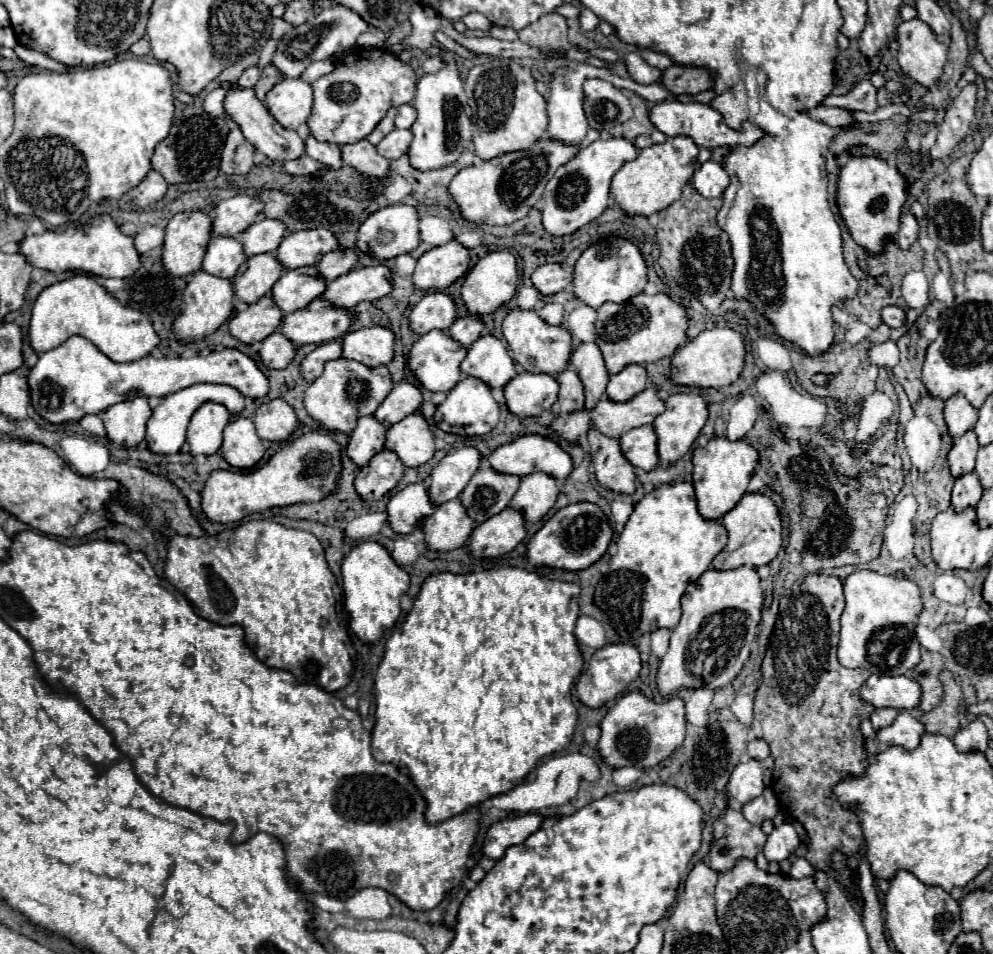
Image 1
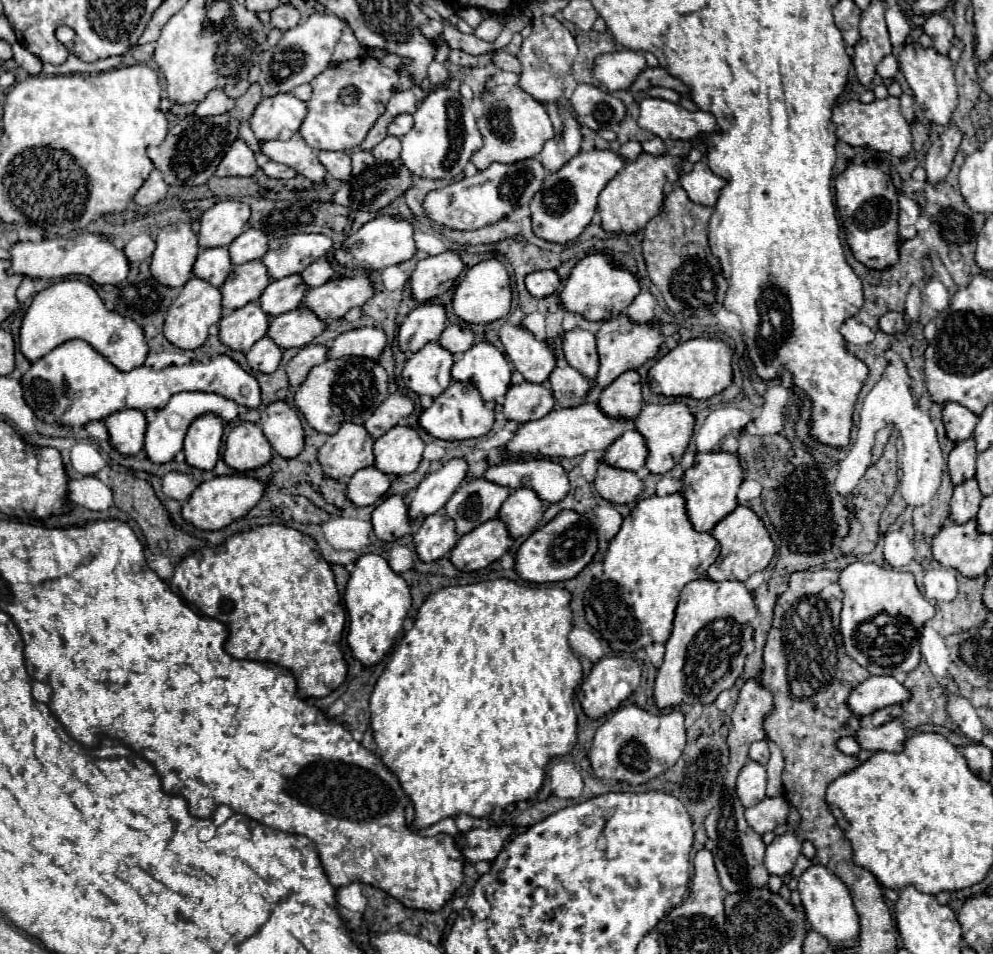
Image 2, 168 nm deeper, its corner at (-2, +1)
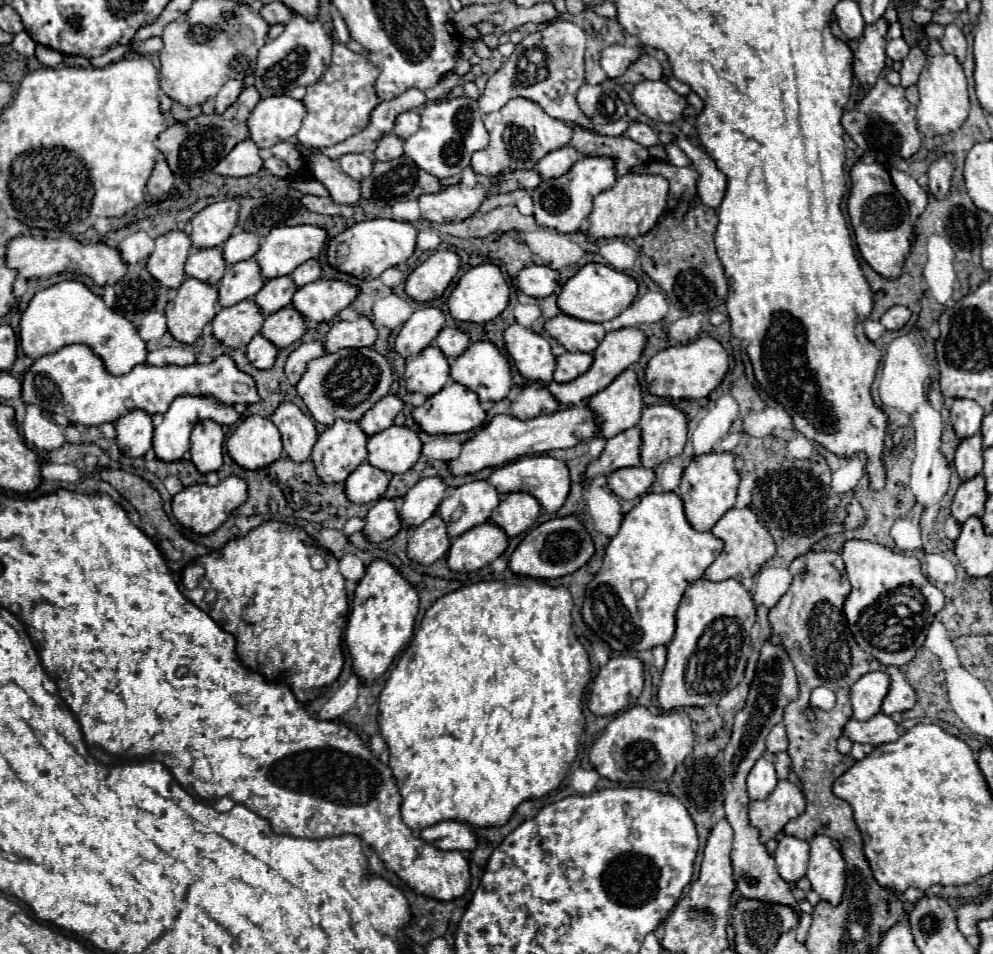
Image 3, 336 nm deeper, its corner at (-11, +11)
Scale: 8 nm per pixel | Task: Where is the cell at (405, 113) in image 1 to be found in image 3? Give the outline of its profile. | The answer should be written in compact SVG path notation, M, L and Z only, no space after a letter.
M405 111L397 117L395 127L393 127L393 135L397 135L399 139L409 139L415 131L419 129L419 115L417 111Z

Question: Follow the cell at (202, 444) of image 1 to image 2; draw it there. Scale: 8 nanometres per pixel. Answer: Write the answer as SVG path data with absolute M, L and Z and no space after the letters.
M204 413L194 419L184 439L186 463L190 467L210 471L214 469L220 453L224 421L214 413Z

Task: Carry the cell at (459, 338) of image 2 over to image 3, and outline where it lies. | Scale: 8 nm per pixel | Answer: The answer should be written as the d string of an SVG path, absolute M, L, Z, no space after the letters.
M445 327L445 329L439 331L435 343L437 343L437 347L443 351L443 355L447 359L455 359L469 347L469 335L463 333L461 329Z

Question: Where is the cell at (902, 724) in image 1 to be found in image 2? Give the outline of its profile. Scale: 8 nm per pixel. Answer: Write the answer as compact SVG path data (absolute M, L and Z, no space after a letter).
M894 719L894 721L886 723L886 725L880 725L880 727L864 725L862 729L858 729L858 733L854 737L858 739L862 749L870 749L870 751L902 751L904 741L908 737L908 729L906 729L902 719Z

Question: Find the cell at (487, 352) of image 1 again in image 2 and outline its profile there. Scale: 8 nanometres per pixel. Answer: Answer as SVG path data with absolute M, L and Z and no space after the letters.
M480 341L456 357L452 377L456 381L476 385L482 393L482 399L492 401L504 397L508 391L512 367L496 345Z

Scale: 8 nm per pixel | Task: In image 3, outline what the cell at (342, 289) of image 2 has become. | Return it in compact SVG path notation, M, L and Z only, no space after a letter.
M317 279L295 291L291 307L301 313L307 323L331 321L357 295L357 287L343 281Z

